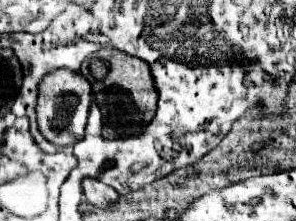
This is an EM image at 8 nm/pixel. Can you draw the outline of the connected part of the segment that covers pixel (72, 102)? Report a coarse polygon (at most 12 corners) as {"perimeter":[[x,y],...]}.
{"perimeter":[[70,69],[38,83],[36,119],[54,145],[84,137],[92,89]]}

